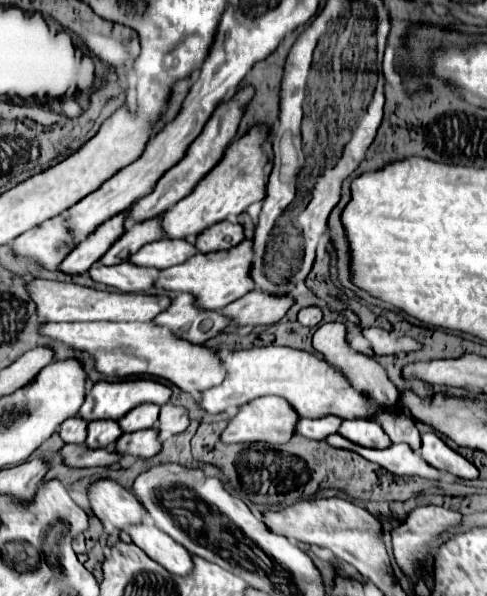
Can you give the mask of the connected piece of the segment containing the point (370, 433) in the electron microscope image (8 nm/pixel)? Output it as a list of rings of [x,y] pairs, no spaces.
[[[353,419],[353,421],[343,421],[339,427],[339,433],[363,447],[373,447],[373,449],[387,449],[391,447],[391,439],[385,435],[385,431],[373,421],[373,419]]]

